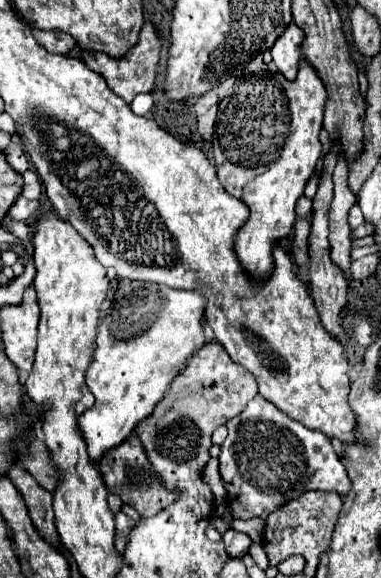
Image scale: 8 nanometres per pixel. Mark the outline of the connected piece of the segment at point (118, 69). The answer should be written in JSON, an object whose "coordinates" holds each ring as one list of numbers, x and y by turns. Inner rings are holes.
{"coordinates":[[146,21,144,29,140,31,140,39,138,43,128,51,128,55,120,57,120,59,112,59,106,53,88,53,88,51,80,51,84,63,96,71,98,75,102,75,108,83,108,87,122,97,126,103,132,103,132,99,138,93,150,93,154,87,154,79,156,79,156,67,158,67,158,59,160,59,160,39,154,31,154,27,150,25,150,21]]}

